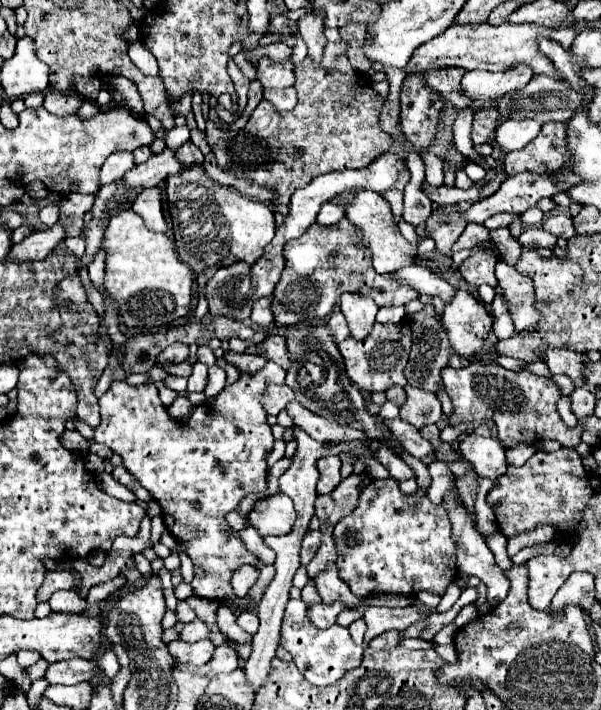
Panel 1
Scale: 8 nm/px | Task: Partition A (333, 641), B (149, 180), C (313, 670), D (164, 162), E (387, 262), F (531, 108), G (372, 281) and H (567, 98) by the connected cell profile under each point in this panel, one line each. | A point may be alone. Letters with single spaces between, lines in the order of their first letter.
A C
B D
E
F H
G

